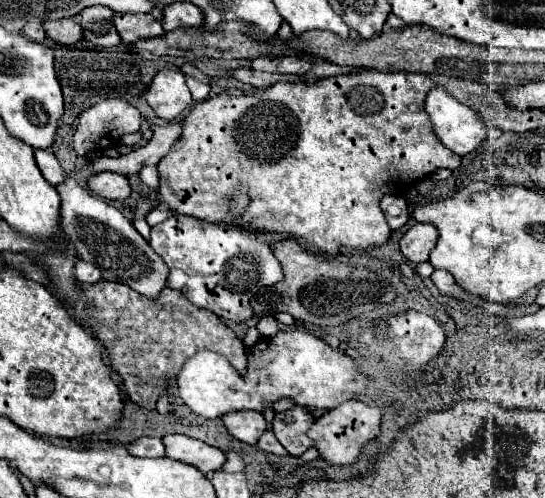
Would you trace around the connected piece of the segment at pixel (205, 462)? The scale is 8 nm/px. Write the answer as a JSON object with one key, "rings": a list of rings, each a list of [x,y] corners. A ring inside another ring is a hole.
{"rings":[[[167,435],[163,437],[165,455],[173,461],[183,461],[187,465],[197,467],[201,473],[219,471],[225,463],[225,453],[215,451],[215,447],[207,447],[207,443],[183,437],[183,435]]]}

